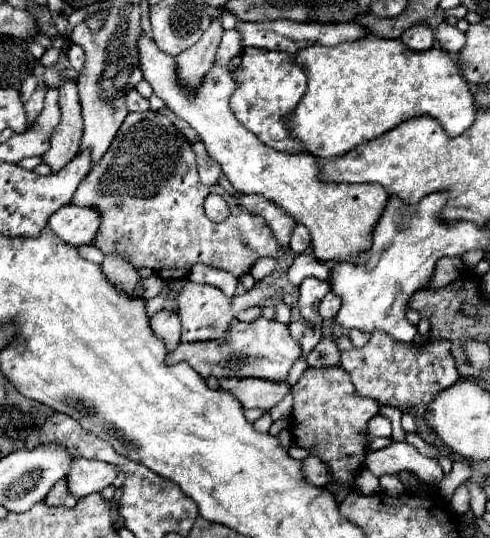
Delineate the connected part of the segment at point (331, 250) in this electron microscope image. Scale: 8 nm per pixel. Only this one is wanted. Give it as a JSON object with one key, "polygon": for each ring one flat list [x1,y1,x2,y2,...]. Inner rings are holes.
{"polygon":[[145,33,139,43,139,59,143,77,153,87,153,93,161,97,167,107,187,121,207,147,207,153,221,163,223,173,229,177,239,193,255,193,267,201,279,205,297,223,303,223,311,233,313,255,319,261,349,261,355,263,363,251,371,249,373,231,387,207,387,191,379,185,347,185,347,183,323,183,319,179,321,163,309,153,281,153,267,147,243,127,231,107,229,97,233,95,233,71,227,67,213,65,205,83,195,91,187,93,175,73,175,57,165,55,153,39]]}

